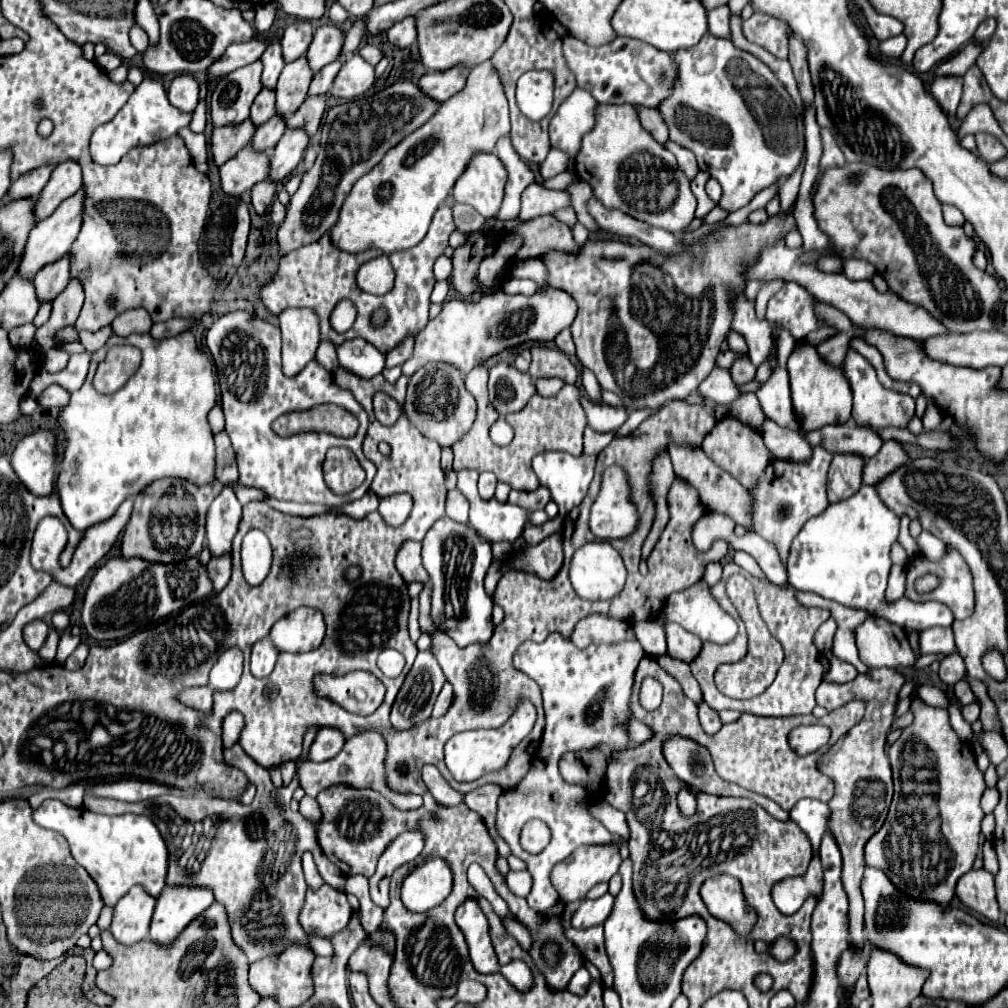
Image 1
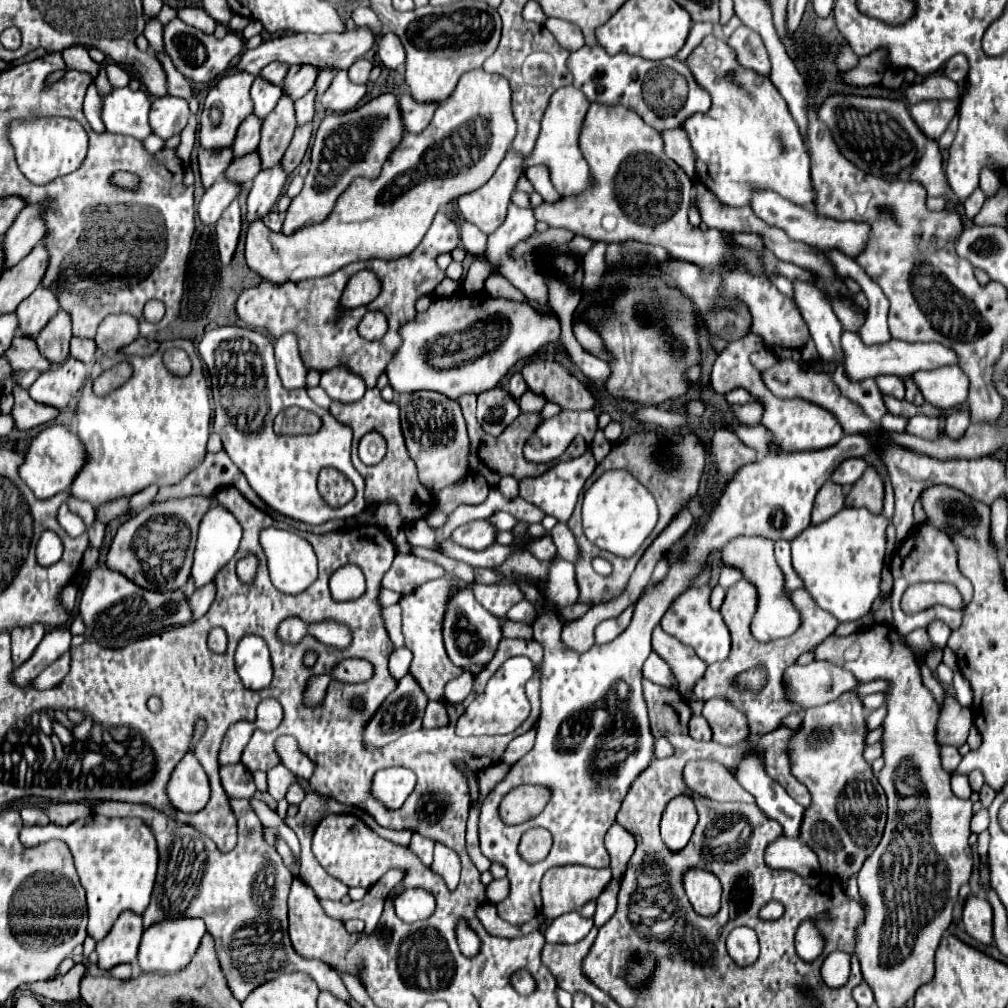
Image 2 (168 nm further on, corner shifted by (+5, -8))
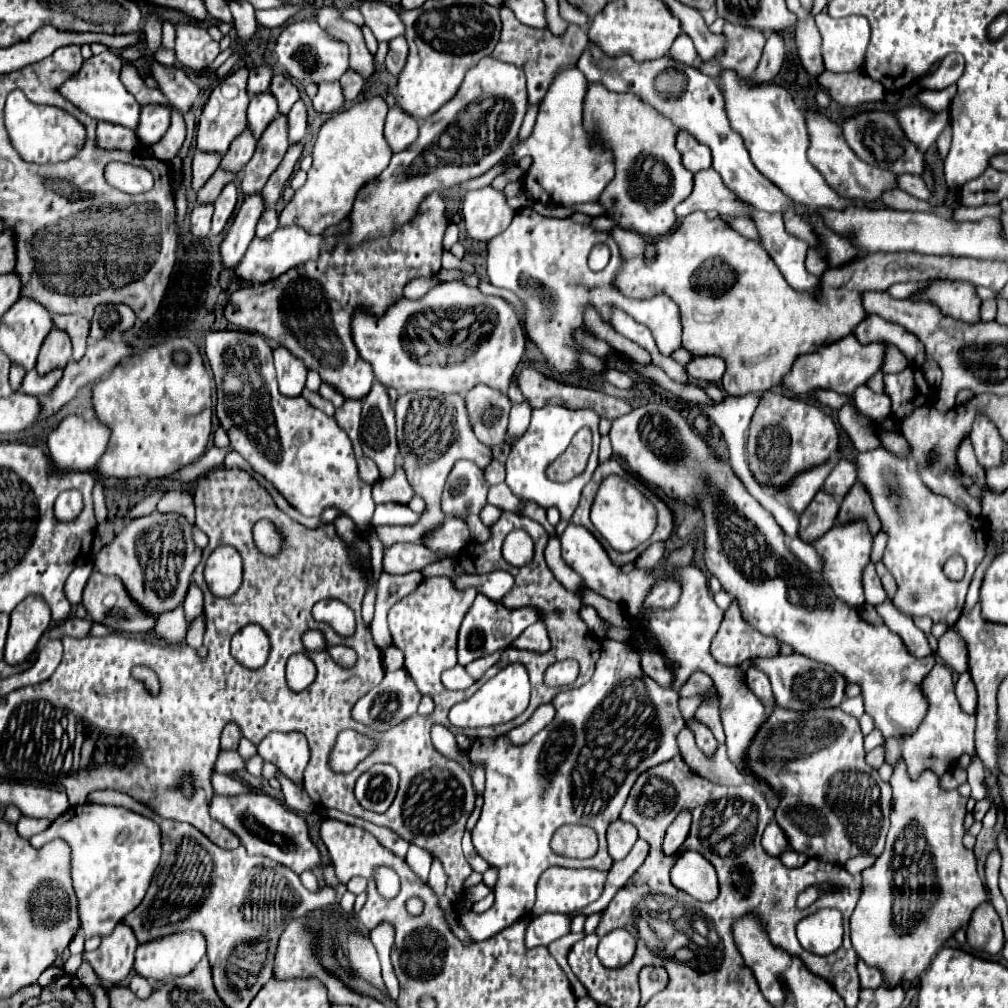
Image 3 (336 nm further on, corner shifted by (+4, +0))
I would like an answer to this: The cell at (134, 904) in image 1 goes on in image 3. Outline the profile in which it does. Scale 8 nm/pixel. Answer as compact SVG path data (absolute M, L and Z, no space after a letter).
M118 923L112 935L102 937L96 951L84 953L84 961L92 965L102 981L108 981L106 985L120 985L120 981L124 981L132 971L136 947L138 941L134 941L134 933L130 933L126 925Z

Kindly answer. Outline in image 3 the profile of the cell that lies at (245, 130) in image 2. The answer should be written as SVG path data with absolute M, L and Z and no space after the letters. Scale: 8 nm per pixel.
M244 129L244 131L232 141L228 153L222 157L220 167L226 169L226 171L234 171L234 173L242 171L244 165L250 161L252 153L254 153L254 147L256 147L254 137L250 137L250 131Z

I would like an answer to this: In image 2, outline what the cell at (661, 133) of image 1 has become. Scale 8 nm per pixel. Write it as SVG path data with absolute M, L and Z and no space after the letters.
M683 129L665 131L661 133L665 141L665 153L669 159L673 159L691 179L695 179L695 153L691 149L691 141Z

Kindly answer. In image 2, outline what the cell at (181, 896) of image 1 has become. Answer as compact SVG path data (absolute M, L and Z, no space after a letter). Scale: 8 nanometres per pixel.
M181 919L181 921L161 921L161 925L153 925L153 929L145 929L141 945L139 945L139 955L137 955L137 965L143 973L177 973L183 971L193 955L199 949L201 937L205 935L205 923L197 919Z

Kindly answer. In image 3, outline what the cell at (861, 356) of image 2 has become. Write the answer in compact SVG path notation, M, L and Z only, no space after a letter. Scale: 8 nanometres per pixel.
M854 333L846 335L844 339L832 343L832 345L824 345L814 353L806 353L800 355L794 365L790 375L782 381L782 387L790 391L790 395L806 399L810 397L810 393L814 389L832 389L836 393L854 393L856 387L864 385L872 375L882 371L884 365L884 357L886 357L886 343L868 343L862 345Z

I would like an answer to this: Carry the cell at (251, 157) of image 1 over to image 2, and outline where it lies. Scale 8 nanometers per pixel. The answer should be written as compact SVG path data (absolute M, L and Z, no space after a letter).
M225 177L217 179L217 183L213 183L213 187L205 191L205 195L197 207L197 215L199 215L201 223L215 225L217 219L221 217L223 209L229 205L229 201L237 199L239 191L241 189L237 189L237 185L229 185L229 181L225 181Z

